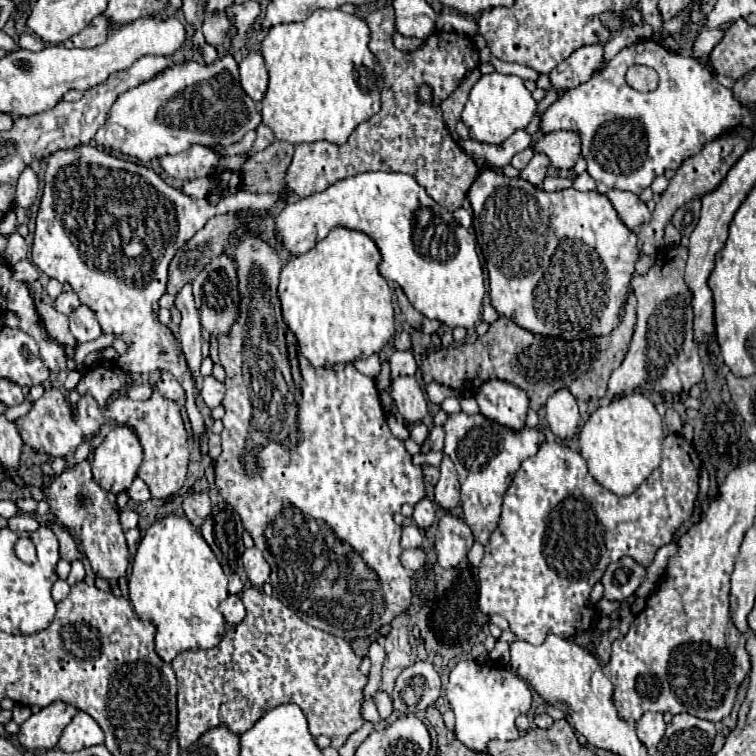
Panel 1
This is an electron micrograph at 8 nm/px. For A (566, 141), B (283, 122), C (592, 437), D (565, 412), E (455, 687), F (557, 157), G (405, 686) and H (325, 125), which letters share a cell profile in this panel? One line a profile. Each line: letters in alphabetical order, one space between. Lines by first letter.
A F
B H
C
D
E
G

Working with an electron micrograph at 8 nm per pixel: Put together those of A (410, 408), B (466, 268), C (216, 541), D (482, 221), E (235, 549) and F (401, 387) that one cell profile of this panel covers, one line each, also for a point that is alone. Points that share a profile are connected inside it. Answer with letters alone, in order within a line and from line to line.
A F
B
C E
D

